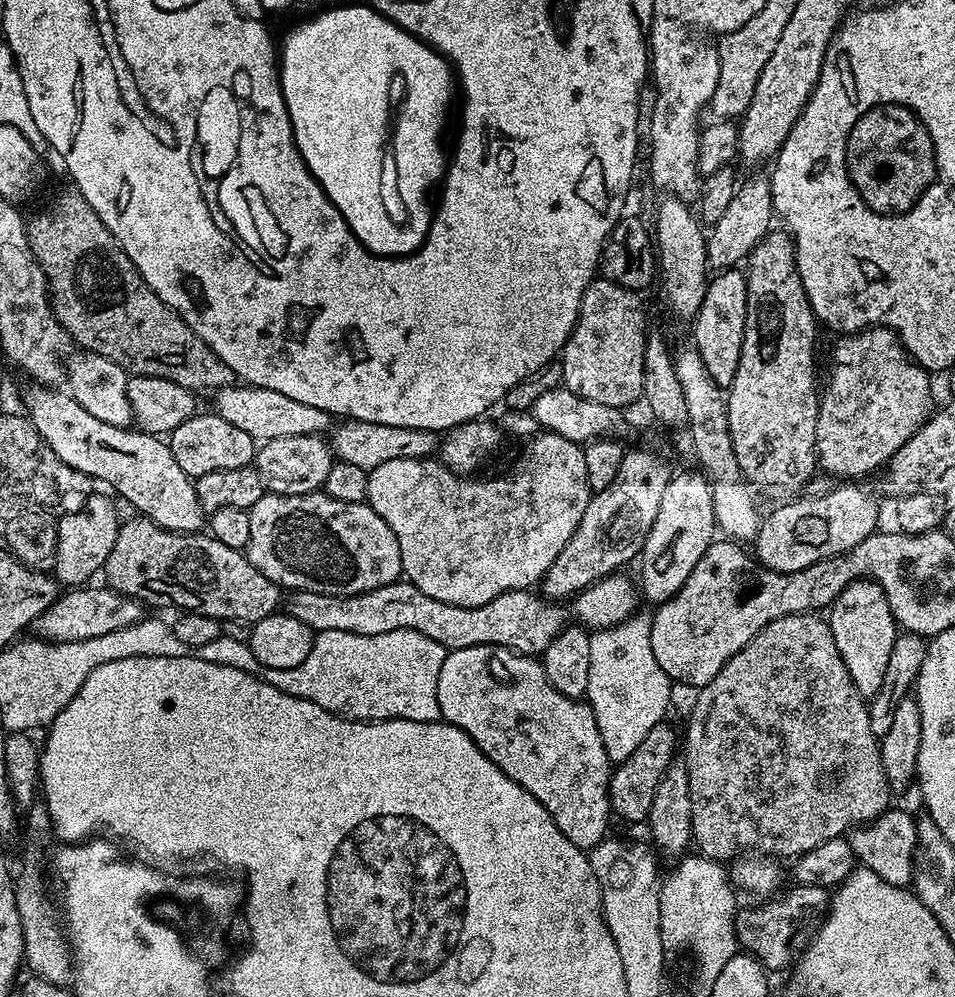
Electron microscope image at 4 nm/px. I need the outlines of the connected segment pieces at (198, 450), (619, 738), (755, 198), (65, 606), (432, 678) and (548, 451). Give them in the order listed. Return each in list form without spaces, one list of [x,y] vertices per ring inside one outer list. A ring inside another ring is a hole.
[[[215,414],[191,416],[170,433],[166,443],[174,454],[174,462],[178,462],[184,473],[193,478],[214,474],[214,470],[247,468],[255,461],[258,447],[257,441],[252,440],[246,430],[238,430],[234,422],[226,422],[226,418]]]
[[[637,611],[621,624],[613,628],[601,628],[590,635],[590,682],[586,703],[592,707],[594,722],[598,722],[598,734],[602,734],[602,746],[606,746],[606,754],[613,765],[619,766],[638,750],[638,745],[665,719],[668,703],[672,700],[673,681],[658,666],[658,658],[654,658],[652,649],[652,616]]]
[[[767,175],[752,176],[749,180],[741,179],[730,206],[707,233],[709,265],[716,270],[728,270],[739,265],[736,263],[739,260],[741,263],[752,252],[756,243],[768,234],[773,227],[772,220],[774,221],[771,179]]]
[[[72,586],[61,591],[56,600],[30,625],[30,632],[35,639],[47,640],[50,644],[62,642],[82,642],[86,638],[102,638],[102,634],[114,634],[126,626],[134,626],[145,619],[146,608],[140,601],[123,596],[113,588],[101,586]]]
[[[326,630],[313,635],[306,662],[293,668],[261,668],[247,644],[220,635],[214,642],[195,649],[195,656],[206,662],[234,666],[234,670],[258,673],[278,690],[306,702],[322,706],[322,710],[350,720],[440,720],[438,710],[438,670],[446,649],[434,638],[414,630],[390,630],[390,634],[354,634],[346,630]]]
[[[541,431],[539,434],[531,437],[527,441],[528,449],[524,452],[524,457],[516,464],[516,469],[513,470],[509,476],[496,476],[493,480],[476,480],[480,478],[473,478],[472,476],[462,476],[458,472],[452,472],[440,463],[436,458],[425,458],[423,460],[415,460],[414,458],[390,458],[390,462],[382,462],[382,466],[374,466],[368,469],[368,498],[367,504],[375,510],[378,518],[382,518],[390,526],[390,530],[394,530],[394,538],[398,538],[398,550],[402,554],[402,572],[403,575],[414,586],[418,586],[418,590],[422,590],[422,594],[430,594],[430,598],[438,598],[438,602],[450,602],[454,606],[482,606],[486,602],[490,602],[494,598],[498,598],[498,594],[506,594],[507,592],[523,592],[531,589],[533,586],[539,585],[544,579],[544,575],[550,570],[550,566],[558,558],[558,554],[562,554],[562,546],[566,546],[566,542],[570,542],[570,538],[574,534],[574,530],[578,530],[578,526],[582,522],[582,514],[586,514],[586,506],[588,501],[592,499],[594,493],[588,486],[588,479],[586,478],[586,458],[584,457],[584,448],[579,443],[570,441],[569,438],[564,438],[560,434],[550,431]]]

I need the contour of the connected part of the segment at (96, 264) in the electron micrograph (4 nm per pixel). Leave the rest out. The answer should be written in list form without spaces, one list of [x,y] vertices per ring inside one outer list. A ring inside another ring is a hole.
[[[69,190],[62,193],[49,208],[42,209],[33,220],[29,219],[26,227],[32,257],[48,280],[52,312],[69,337],[80,343],[83,351],[110,358],[110,362],[122,366],[133,376],[157,376],[178,382],[193,394],[201,394],[207,388],[219,390],[233,383],[230,366],[223,364],[218,354],[214,354],[214,350],[194,334],[191,326],[173,308],[166,306],[154,290],[150,290],[134,262],[130,262],[126,250],[122,250],[118,238],[106,230],[106,222],[94,214],[90,202],[86,202],[79,192]]]

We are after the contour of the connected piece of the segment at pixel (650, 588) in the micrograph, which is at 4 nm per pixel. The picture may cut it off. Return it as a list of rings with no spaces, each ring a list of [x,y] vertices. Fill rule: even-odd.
[[[677,471],[668,481],[666,491],[662,493],[662,506],[658,506],[658,518],[654,518],[654,526],[650,526],[650,534],[638,557],[638,565],[640,564],[639,591],[642,593],[643,599],[645,596],[646,599],[653,600],[653,605],[656,606],[663,604],[674,594],[678,594],[678,590],[682,590],[686,578],[690,578],[690,570],[694,570],[694,566],[698,566],[698,558],[702,558],[702,554],[706,554],[706,550],[718,532],[714,518],[712,485],[699,471],[696,472]]]

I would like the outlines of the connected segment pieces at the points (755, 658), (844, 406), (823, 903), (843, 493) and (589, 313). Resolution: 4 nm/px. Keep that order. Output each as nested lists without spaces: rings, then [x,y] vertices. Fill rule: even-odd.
[[[799,612],[793,616],[778,618],[774,622],[770,622],[762,630],[758,630],[758,634],[754,634],[754,638],[750,638],[750,642],[746,642],[746,646],[742,646],[742,650],[738,650],[738,654],[734,654],[734,658],[730,658],[730,662],[726,662],[726,666],[722,666],[722,670],[718,675],[715,676],[705,688],[699,689],[699,691],[695,693],[695,696],[696,705],[693,706],[692,717],[688,720],[688,737],[686,737],[685,740],[683,737],[682,740],[682,759],[686,762],[688,773],[690,774],[692,838],[695,847],[709,859],[719,862],[728,862],[733,858],[739,857],[741,854],[763,854],[768,858],[781,858],[780,856],[795,858],[802,854],[806,854],[810,850],[814,850],[814,846],[822,846],[822,842],[841,839],[841,837],[843,837],[853,826],[871,824],[872,821],[879,818],[882,813],[888,811],[890,807],[890,801],[888,801],[888,796],[890,797],[890,789],[886,774],[882,770],[878,737],[874,734],[874,730],[870,730],[870,714],[868,713],[868,705],[865,697],[858,694],[858,686],[854,686],[854,681],[850,679],[850,670],[846,670],[846,662],[842,662],[842,654],[838,654],[838,646],[834,646],[834,634],[830,630],[827,619],[821,618],[816,614]]]
[[[873,326],[837,340],[840,341],[832,352],[832,377],[828,389],[825,392],[823,389],[819,397],[816,459],[829,477],[860,478],[856,476],[864,476],[875,468],[883,469],[893,454],[928,421],[934,411],[933,377],[905,352],[900,339],[889,328]]]
[[[792,886],[781,900],[768,898],[753,908],[741,907],[736,913],[736,942],[747,955],[754,957],[769,973],[791,969],[794,957],[808,947],[824,917],[828,915],[829,889],[818,886]]]
[[[844,482],[841,488],[838,486],[832,486],[827,493],[824,495],[813,495],[806,494],[801,500],[792,500],[789,504],[784,504],[781,508],[776,508],[772,513],[765,515],[760,521],[760,529],[756,535],[754,541],[754,547],[756,547],[756,552],[754,551],[754,556],[759,563],[763,564],[764,567],[774,570],[775,572],[797,572],[798,570],[806,570],[806,566],[814,566],[814,562],[822,562],[826,558],[830,558],[834,554],[842,554],[846,550],[850,550],[854,546],[858,546],[858,542],[862,542],[868,537],[872,532],[877,531],[878,525],[876,524],[880,520],[880,504],[867,492],[864,488],[859,488],[859,483],[856,482]]]
[[[596,278],[589,284],[582,298],[582,306],[574,330],[558,357],[564,375],[562,384],[565,388],[582,398],[590,399],[591,402],[621,410],[627,409],[627,404],[632,404],[635,400],[639,401],[643,397],[642,374],[650,325],[644,317],[644,304],[636,296],[639,295],[633,289],[623,288],[621,284],[615,284],[612,280]]]

